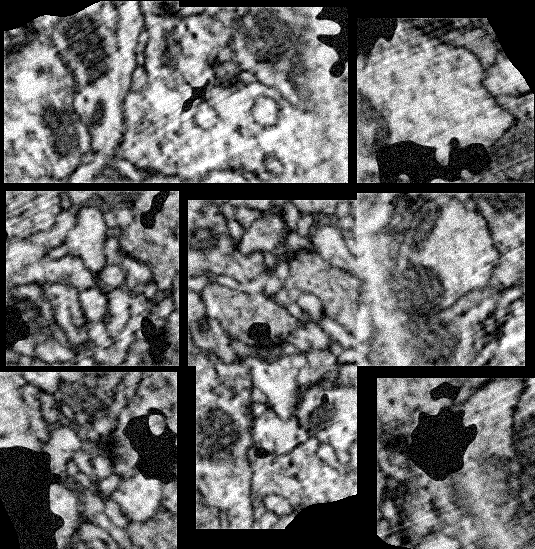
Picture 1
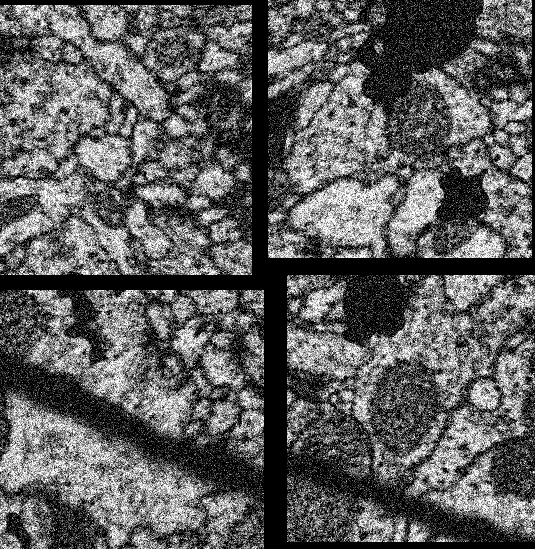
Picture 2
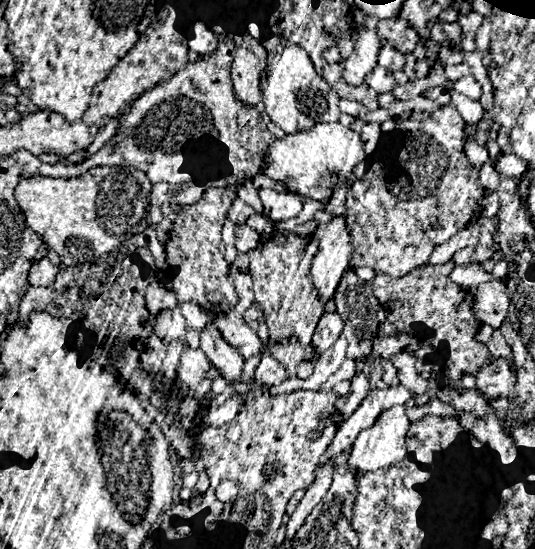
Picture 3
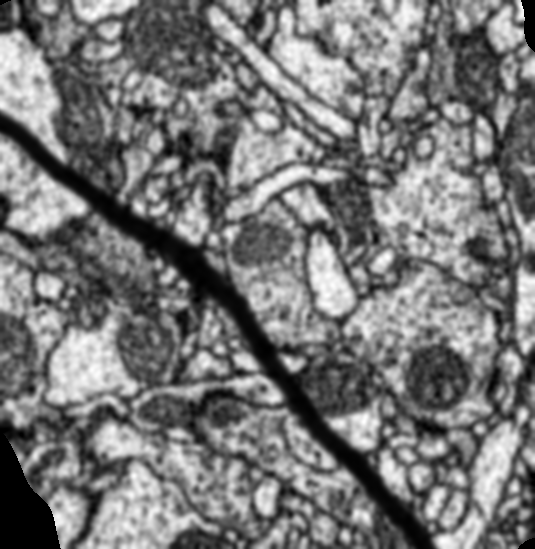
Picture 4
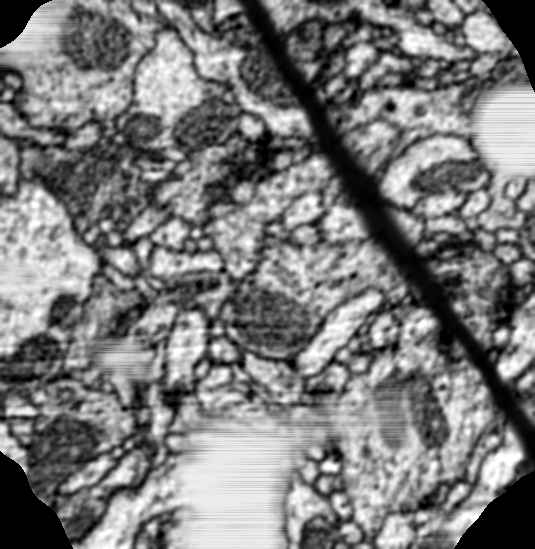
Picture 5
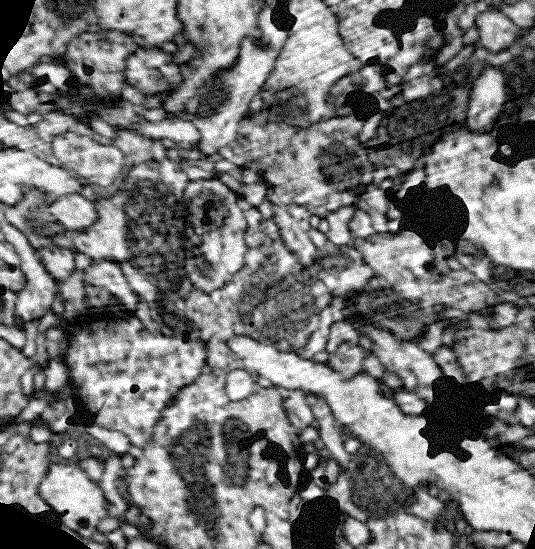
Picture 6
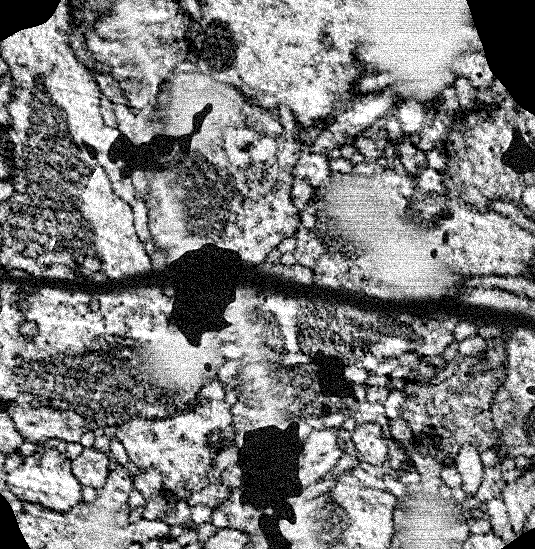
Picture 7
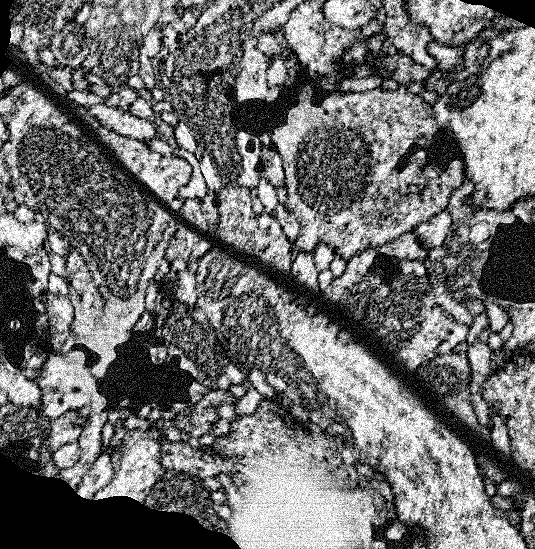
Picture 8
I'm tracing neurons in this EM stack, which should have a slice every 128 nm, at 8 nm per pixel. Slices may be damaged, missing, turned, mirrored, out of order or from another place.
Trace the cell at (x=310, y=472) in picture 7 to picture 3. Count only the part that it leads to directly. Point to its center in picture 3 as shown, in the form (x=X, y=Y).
(x=364, y=58)

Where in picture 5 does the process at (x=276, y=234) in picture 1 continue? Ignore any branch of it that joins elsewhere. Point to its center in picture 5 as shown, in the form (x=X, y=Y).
(x=125, y=259)

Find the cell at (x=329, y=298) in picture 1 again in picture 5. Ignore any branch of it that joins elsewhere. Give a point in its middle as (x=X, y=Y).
(x=236, y=236)

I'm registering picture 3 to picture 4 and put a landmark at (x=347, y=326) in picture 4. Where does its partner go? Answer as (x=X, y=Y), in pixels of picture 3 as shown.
(x=341, y=237)

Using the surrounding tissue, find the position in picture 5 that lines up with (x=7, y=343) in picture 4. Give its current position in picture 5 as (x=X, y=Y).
(x=101, y=57)

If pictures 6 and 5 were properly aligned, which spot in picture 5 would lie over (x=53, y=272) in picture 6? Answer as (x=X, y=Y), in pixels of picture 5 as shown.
(x=477, y=213)

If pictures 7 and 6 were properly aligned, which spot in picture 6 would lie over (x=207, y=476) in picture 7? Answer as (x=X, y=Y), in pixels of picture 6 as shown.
(x=98, y=348)

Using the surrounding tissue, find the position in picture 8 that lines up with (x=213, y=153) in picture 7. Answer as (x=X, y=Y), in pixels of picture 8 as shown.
(x=374, y=160)

